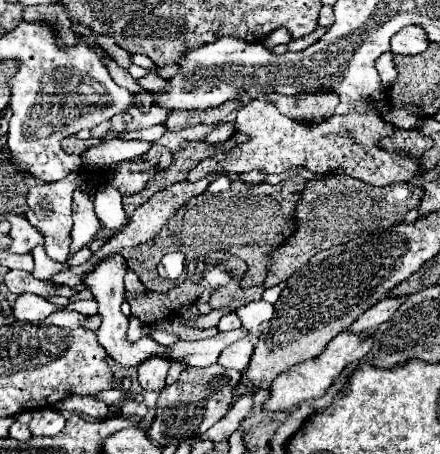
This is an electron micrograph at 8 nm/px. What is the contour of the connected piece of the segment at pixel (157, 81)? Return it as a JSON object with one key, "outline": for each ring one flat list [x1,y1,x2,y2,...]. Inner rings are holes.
{"outline":[[150,72,148,76,140,78,140,80,138,80,138,84,140,84,144,90,150,90,150,92,160,92,160,90,168,84,168,80,164,80,162,76,158,76,156,72]]}

